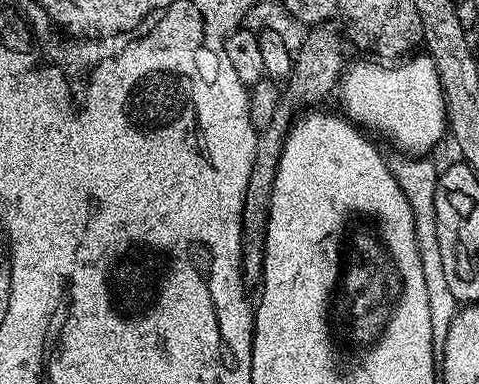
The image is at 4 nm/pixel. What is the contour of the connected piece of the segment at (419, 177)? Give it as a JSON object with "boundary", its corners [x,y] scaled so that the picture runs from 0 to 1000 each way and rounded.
{"boundary":[[[846,414],[837,432],[827,432],[829,474],[850,508],[850,529],[858,529],[858,549],[866,560],[866,622],[875,643],[875,685],[883,685],[883,740],[891,747],[891,792],[900,799],[900,893],[904,924],[925,924],[925,893],[933,893],[933,862],[958,802],[950,768],[942,768],[942,747],[933,747],[933,716],[925,708],[925,672],[916,667],[916,612],[908,602],[908,477],[916,448],[896,414]]]}

